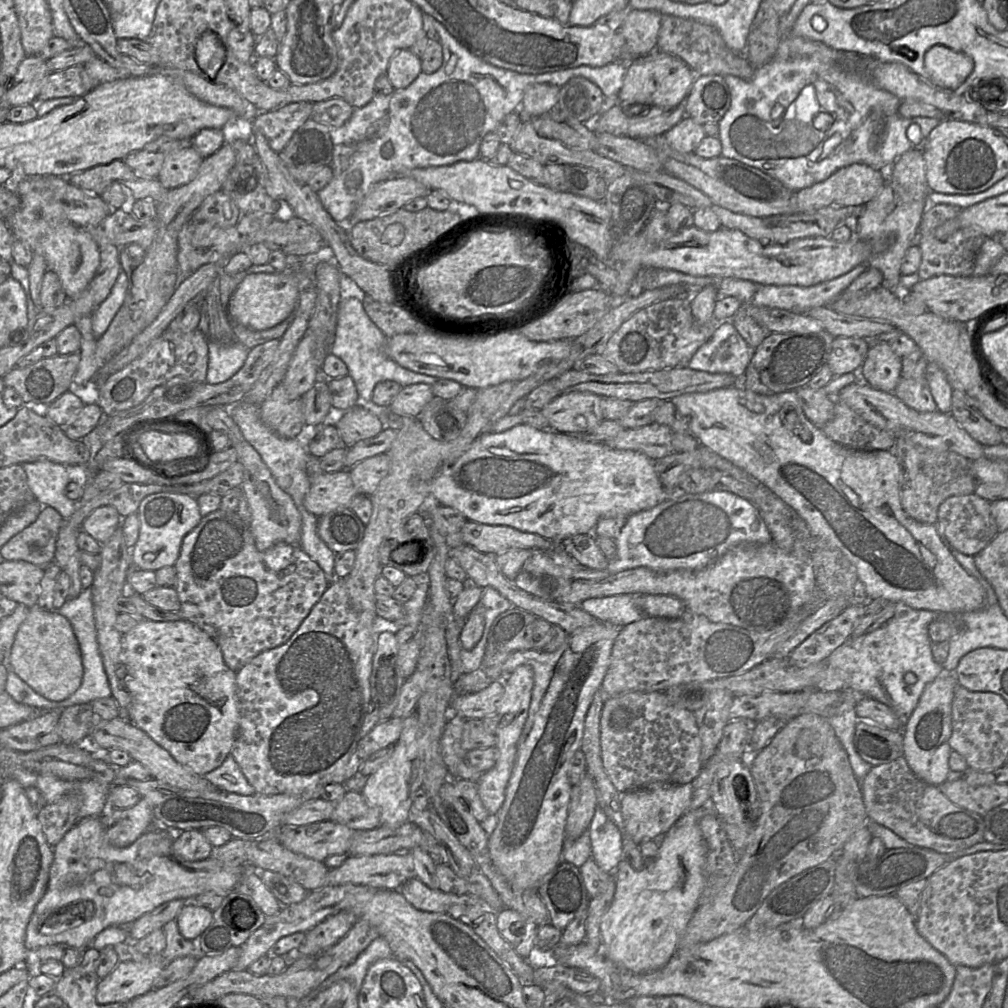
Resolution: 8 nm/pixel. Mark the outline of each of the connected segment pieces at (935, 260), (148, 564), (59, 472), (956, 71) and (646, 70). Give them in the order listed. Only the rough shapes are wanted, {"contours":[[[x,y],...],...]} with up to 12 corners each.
{"contours":[[[930,204],[915,244],[920,280],[972,276],[986,236],[964,228],[945,240],[935,229],[962,209]],[[159,492],[137,510],[138,569],[174,566],[201,521],[197,498]],[[49,460],[21,465],[35,499],[64,519],[77,509],[65,494],[66,466]],[[934,45],[924,67],[934,85],[956,90],[974,62]],[[655,50],[628,63],[616,101],[683,104],[697,74]]]}

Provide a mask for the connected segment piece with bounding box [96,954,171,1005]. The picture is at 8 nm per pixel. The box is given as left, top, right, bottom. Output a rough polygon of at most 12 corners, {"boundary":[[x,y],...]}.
{"boundary":[[120,961],[98,981],[96,1001],[128,1003],[153,989],[171,961]]}

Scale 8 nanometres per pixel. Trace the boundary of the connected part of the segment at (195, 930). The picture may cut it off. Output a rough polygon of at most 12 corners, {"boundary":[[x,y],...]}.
{"boundary":[[187,902],[176,917],[184,938],[197,941],[213,911]]}

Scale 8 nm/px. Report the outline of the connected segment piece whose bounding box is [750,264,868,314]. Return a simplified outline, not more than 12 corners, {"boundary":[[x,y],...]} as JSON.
{"boundary":[[867,268],[812,286],[759,284],[750,303],[806,314]]}

